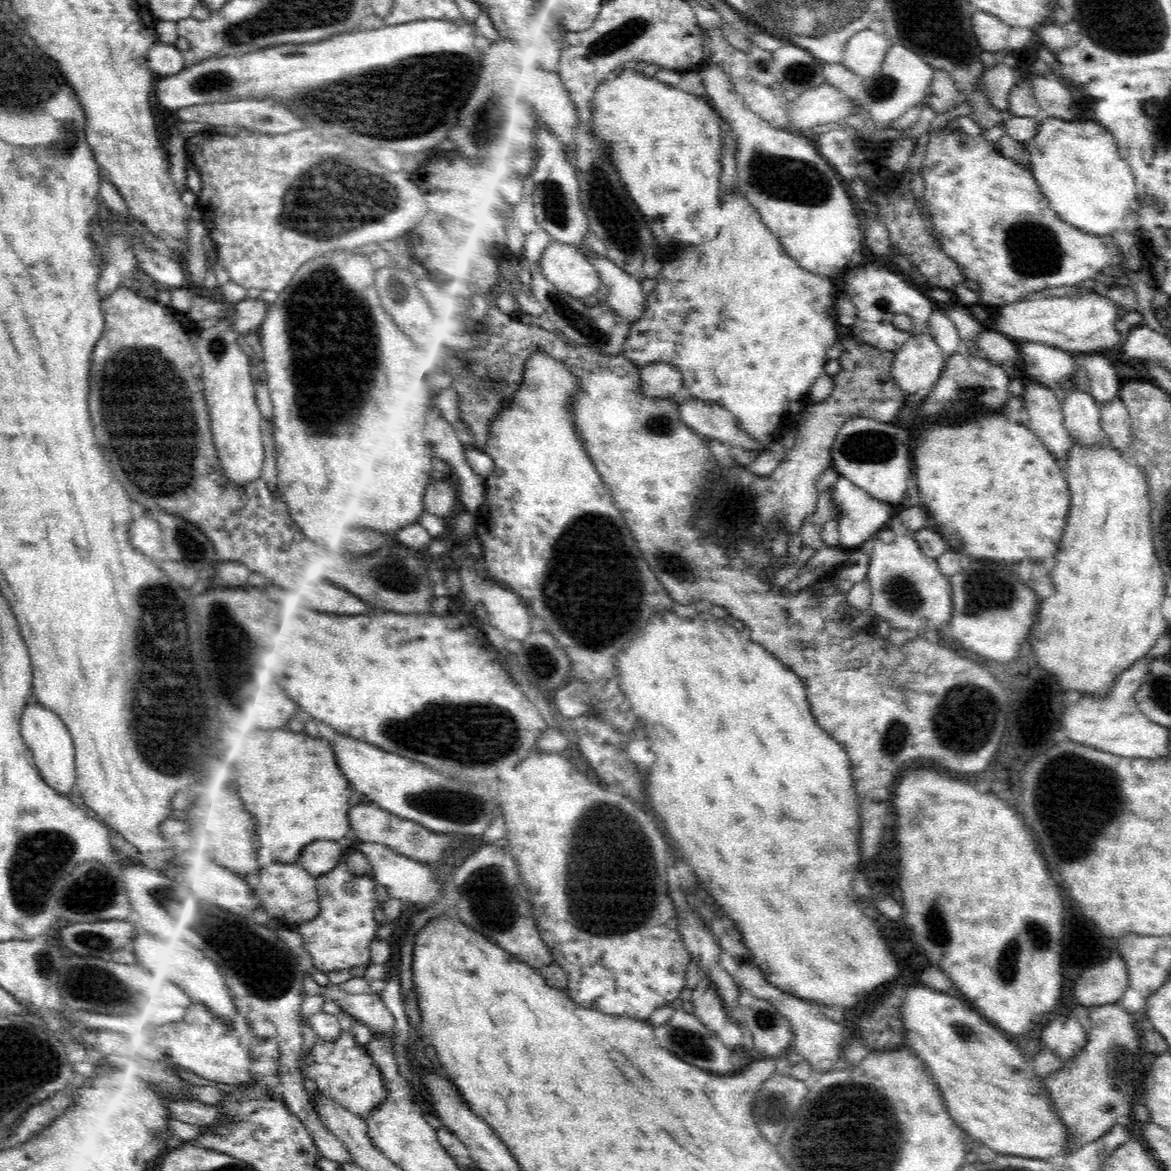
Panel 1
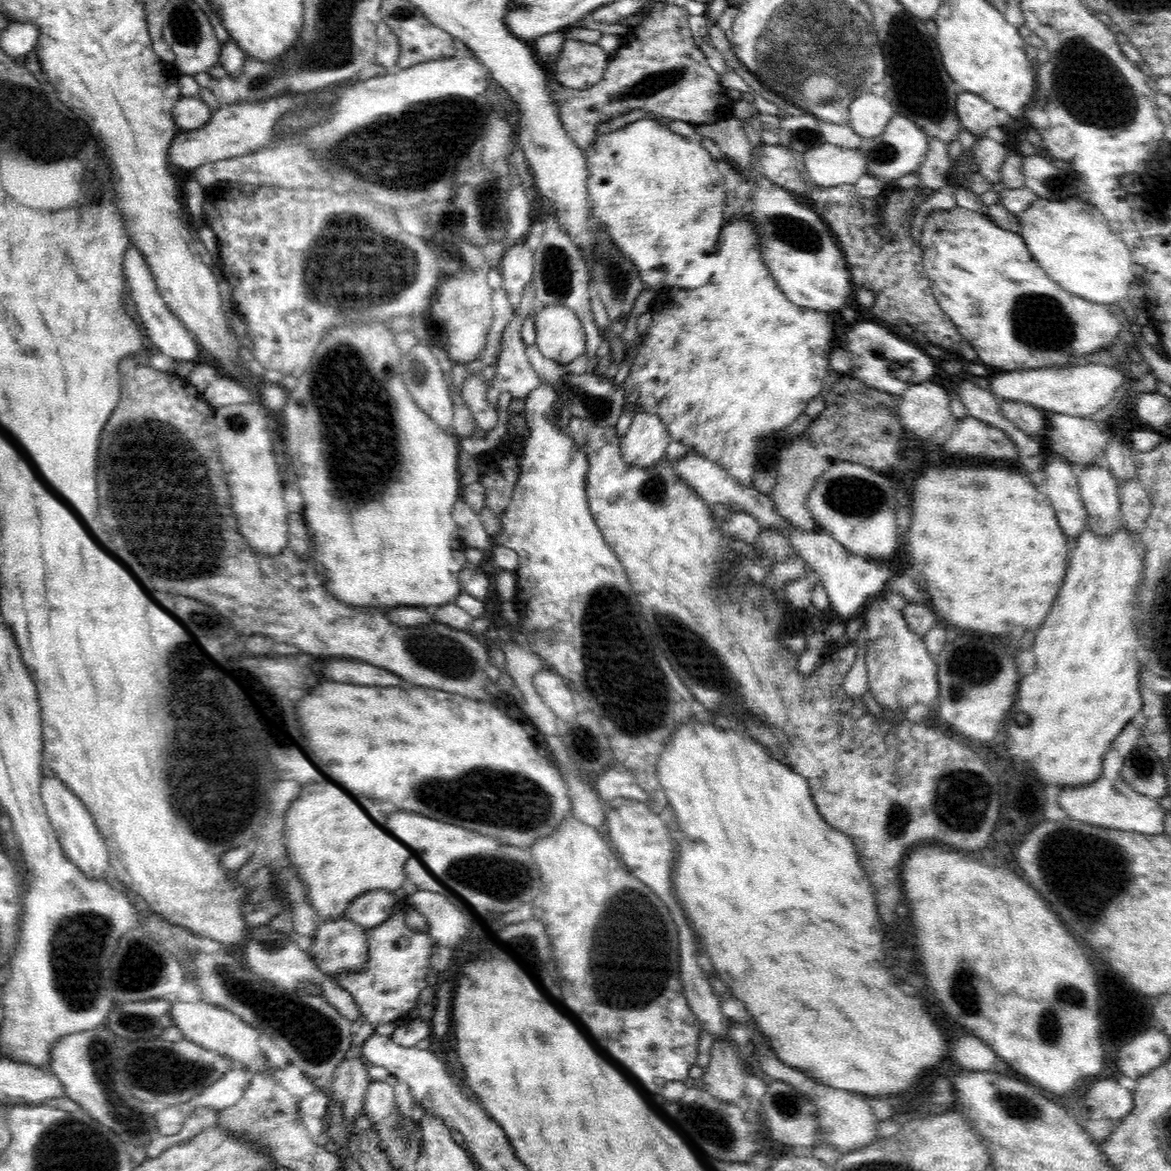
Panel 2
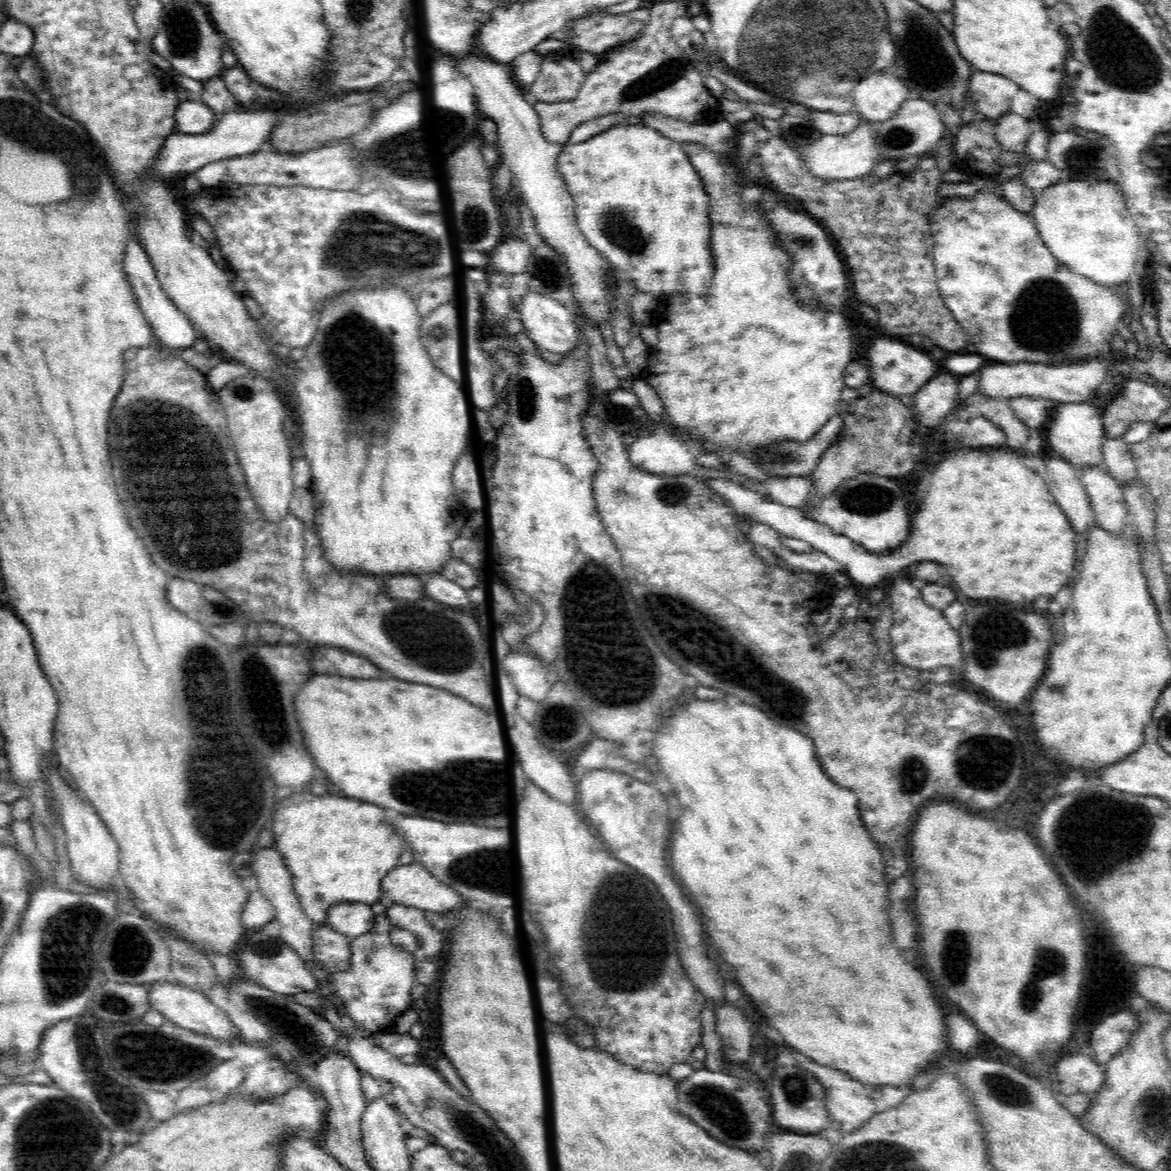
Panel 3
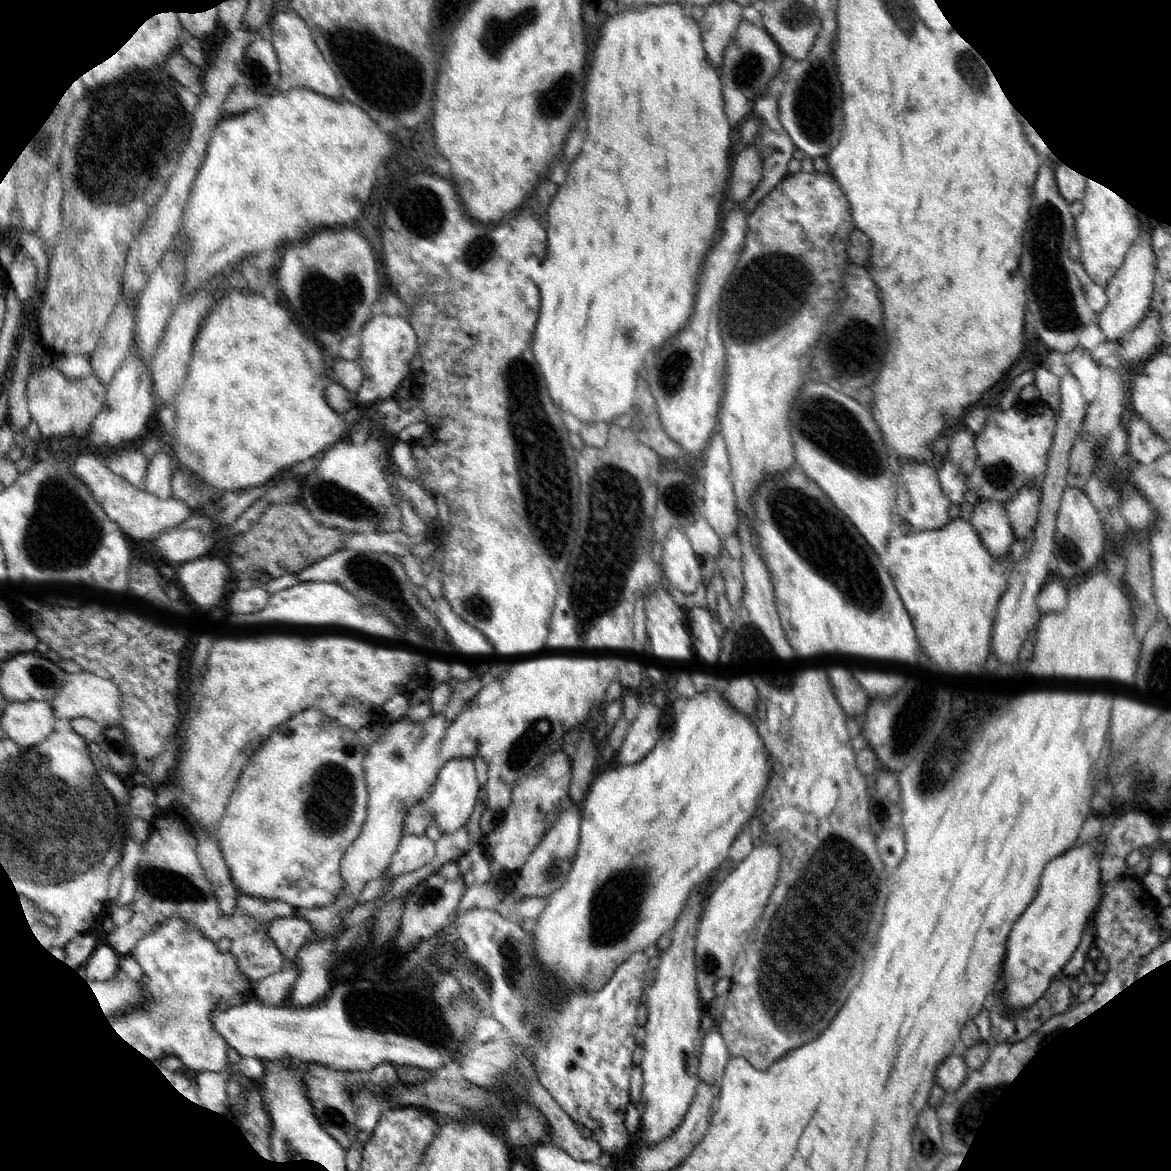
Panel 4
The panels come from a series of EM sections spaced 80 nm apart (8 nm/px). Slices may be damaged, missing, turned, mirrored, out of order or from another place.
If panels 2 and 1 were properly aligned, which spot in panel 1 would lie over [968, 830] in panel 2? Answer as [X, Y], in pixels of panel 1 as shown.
[968, 743]

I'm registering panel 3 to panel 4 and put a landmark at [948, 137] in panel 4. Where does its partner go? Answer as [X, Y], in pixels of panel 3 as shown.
[598, 1170]

